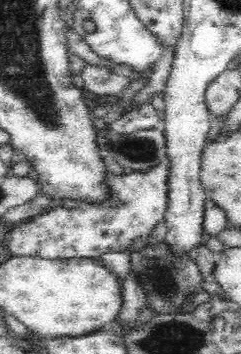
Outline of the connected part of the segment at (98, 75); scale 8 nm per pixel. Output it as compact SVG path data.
M86 64L79 76L82 78L84 89L99 96L116 96L129 82L128 77L116 74L108 67L90 64Z

